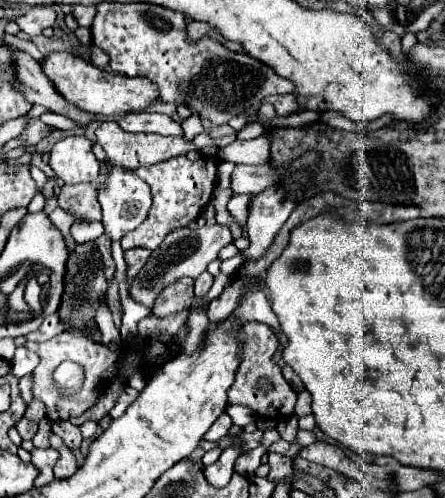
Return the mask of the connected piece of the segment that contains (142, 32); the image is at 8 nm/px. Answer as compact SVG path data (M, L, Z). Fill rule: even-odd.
M105 3L97 5L97 15L91 25L93 45L101 47L111 57L111 69L115 73L127 75L127 77L145 77L159 85L159 99L165 103L185 103L189 109L201 117L207 117L213 125L225 125L233 115L239 115L245 111L245 107L253 107L261 103L265 97L275 93L291 93L293 83L285 81L283 77L277 77L271 69L265 69L259 61L249 59L245 53L233 53L227 51L223 45L215 43L213 39L199 39L197 43L187 43L185 35L185 17L181 13L173 13L171 9L161 9L159 5L117 5L117 3Z

